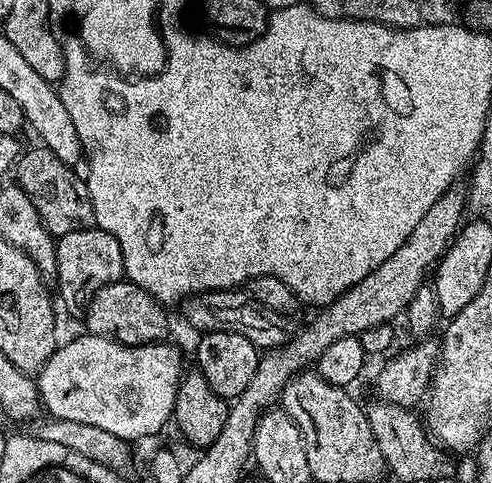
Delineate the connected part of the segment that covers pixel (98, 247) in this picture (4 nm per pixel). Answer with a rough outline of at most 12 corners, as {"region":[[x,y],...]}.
{"region":[[90,226],[56,239],[68,307],[125,278],[118,241]]}

